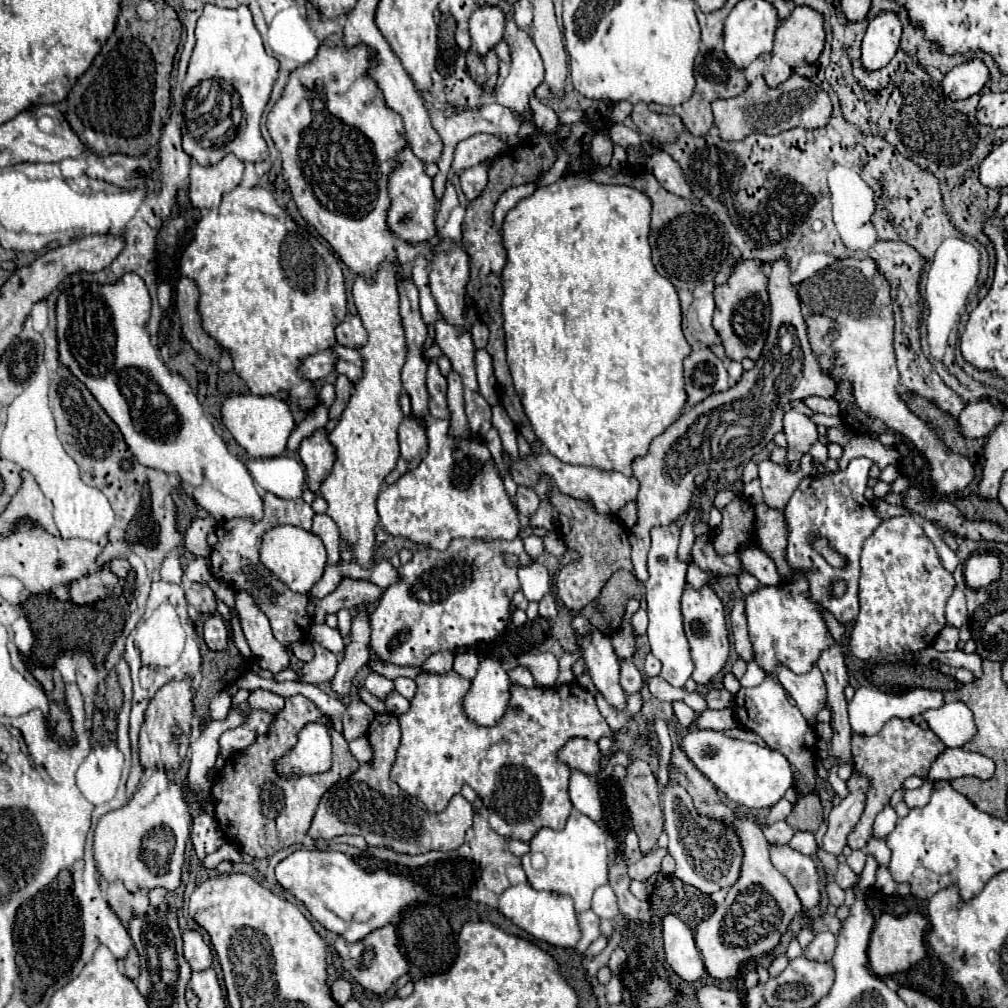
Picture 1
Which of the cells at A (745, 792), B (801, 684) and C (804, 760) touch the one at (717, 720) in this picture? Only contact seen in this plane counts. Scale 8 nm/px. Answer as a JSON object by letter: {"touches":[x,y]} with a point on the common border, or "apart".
{"A":{"touches":[707,729]},"B":"apart","C":{"touches":[735,715]}}

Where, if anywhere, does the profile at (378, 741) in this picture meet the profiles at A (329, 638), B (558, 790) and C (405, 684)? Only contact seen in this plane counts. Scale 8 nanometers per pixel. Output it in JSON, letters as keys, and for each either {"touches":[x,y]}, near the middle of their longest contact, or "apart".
{"A":"apart","B":{"touches":[406,791]},"C":"apart"}

